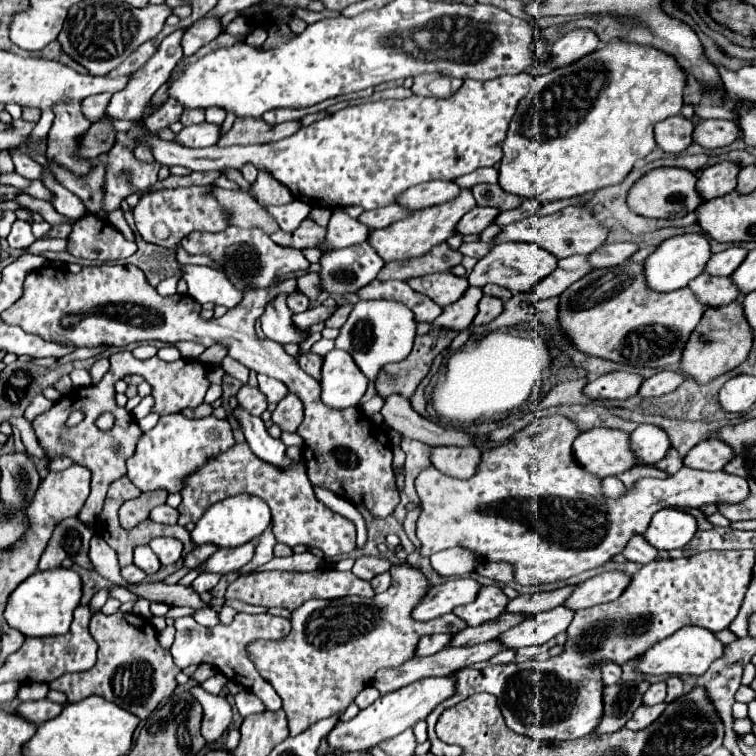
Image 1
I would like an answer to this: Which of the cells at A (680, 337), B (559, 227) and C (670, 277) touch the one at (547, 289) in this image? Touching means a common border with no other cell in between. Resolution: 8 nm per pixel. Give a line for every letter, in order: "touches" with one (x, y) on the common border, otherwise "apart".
A: touches (574, 282)
B: touches (572, 254)
C: apart

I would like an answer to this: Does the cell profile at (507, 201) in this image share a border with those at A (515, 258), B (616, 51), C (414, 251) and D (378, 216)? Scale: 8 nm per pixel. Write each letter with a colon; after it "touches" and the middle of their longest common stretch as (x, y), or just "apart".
A: apart
B: touches (508, 191)
C: touches (473, 196)
D: apart

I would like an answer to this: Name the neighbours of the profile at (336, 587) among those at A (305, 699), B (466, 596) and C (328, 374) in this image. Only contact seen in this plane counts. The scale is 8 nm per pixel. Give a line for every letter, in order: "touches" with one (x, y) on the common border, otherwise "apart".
A: touches (333, 598)
B: apart
C: apart

